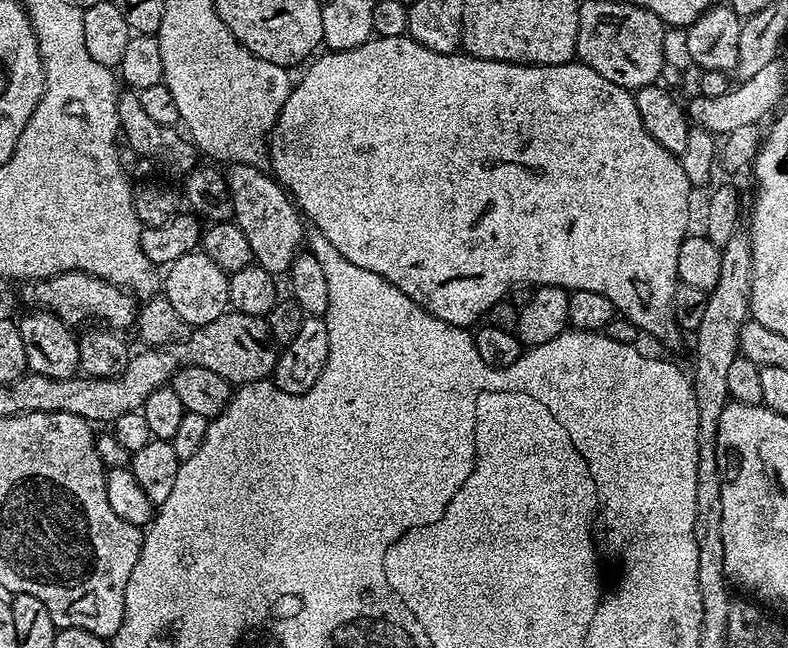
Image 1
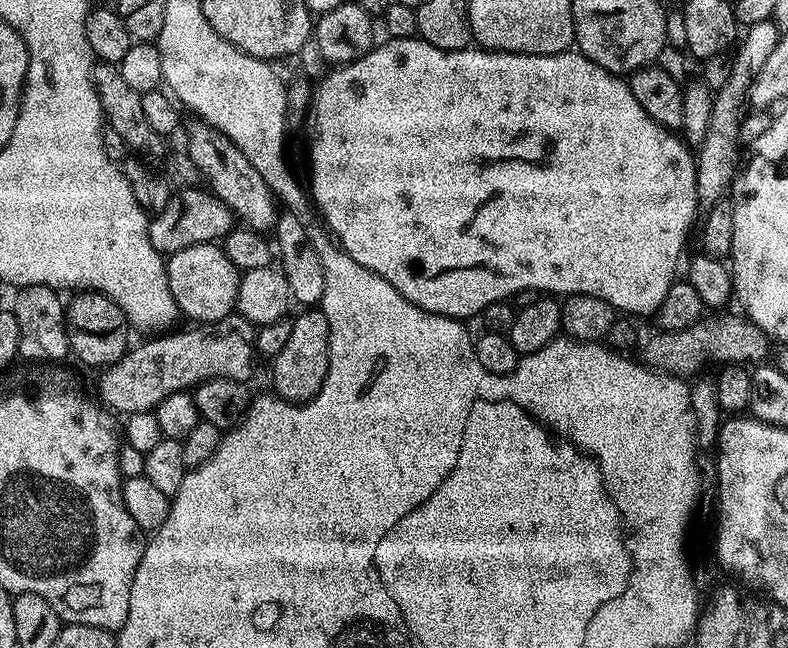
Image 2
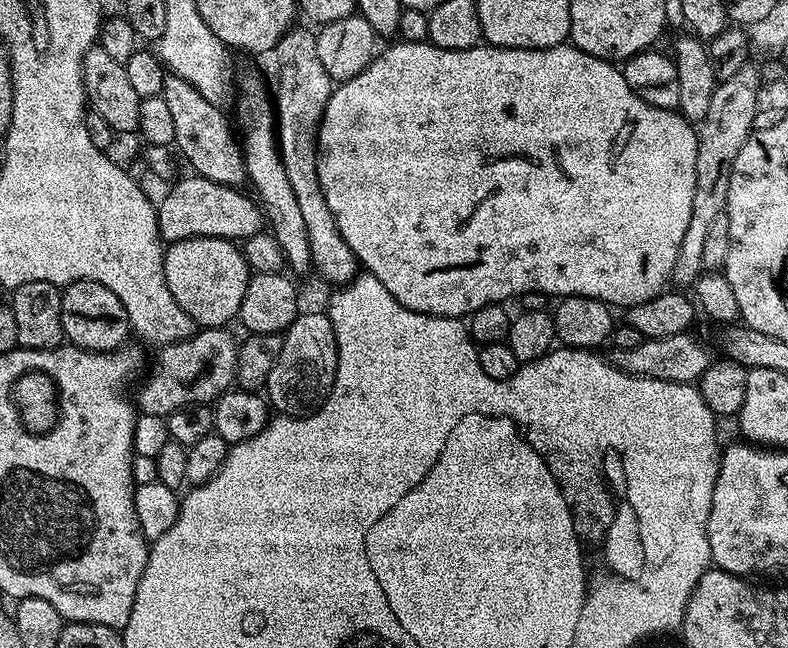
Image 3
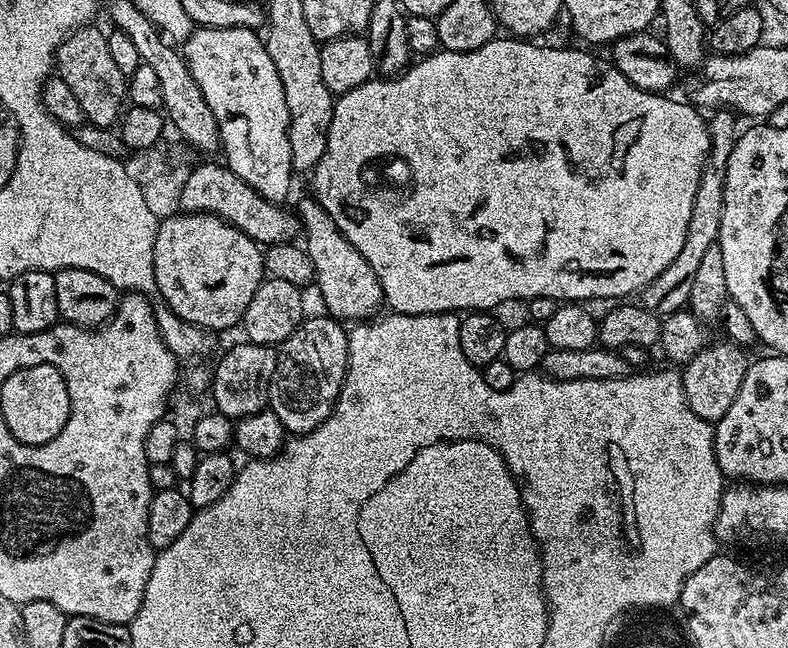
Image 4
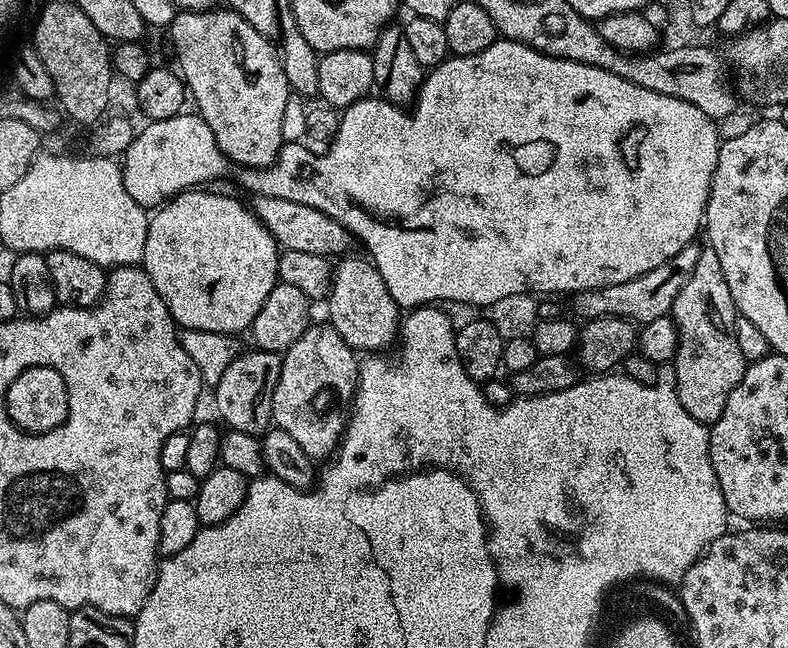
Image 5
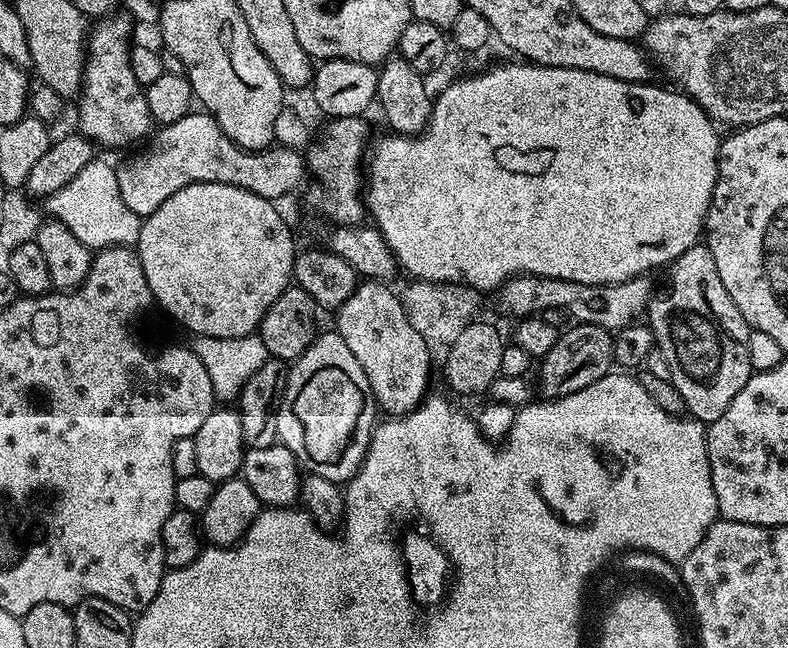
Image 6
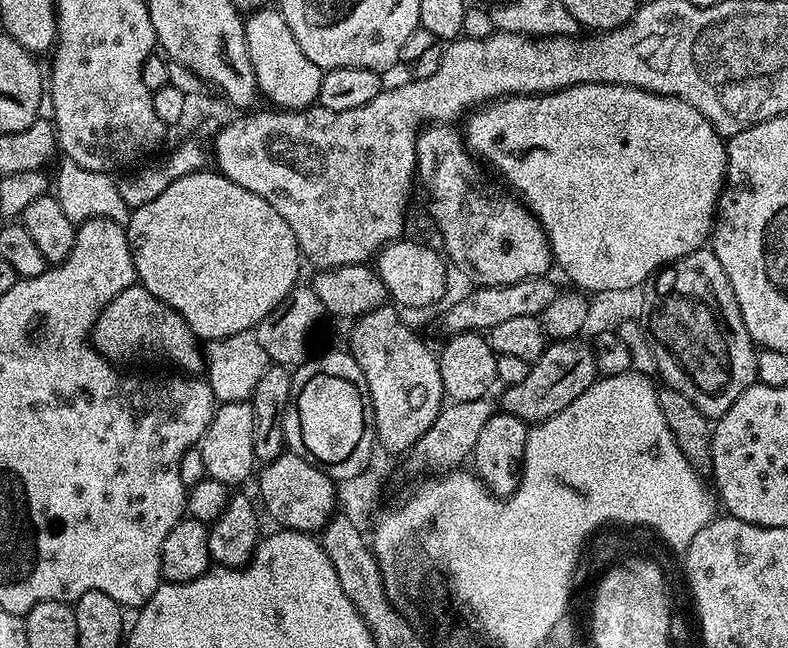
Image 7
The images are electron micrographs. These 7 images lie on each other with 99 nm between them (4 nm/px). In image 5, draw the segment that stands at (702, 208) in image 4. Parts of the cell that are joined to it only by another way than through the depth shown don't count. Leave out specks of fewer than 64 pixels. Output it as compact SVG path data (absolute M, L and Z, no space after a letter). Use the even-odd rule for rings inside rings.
M699 243L687 244L682 246L682 250L678 250L678 254L674 254L674 258L662 262L662 266L654 266L654 270L646 270L646 274L638 274L638 278L630 278L630 282L614 282L614 286L602 286L579 293L575 297L576 308L584 315L585 321L603 316L617 316L631 320L637 326L654 322L654 318L669 315L674 298L678 296L678 290L682 290L690 274L694 274L700 249Z

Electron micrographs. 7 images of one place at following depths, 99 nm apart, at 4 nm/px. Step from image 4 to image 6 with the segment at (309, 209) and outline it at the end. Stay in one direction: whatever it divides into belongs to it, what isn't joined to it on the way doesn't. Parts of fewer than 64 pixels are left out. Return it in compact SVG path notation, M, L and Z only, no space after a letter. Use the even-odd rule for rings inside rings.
M367 278L361 279L356 285L354 294L350 294L350 298L346 298L346 302L342 302L342 306L335 309L334 328L340 333L342 342L346 342L350 354L358 358L358 366L362 366L366 374L372 398L376 401L379 411L389 417L405 416L408 412L420 407L425 396L429 395L428 375L432 372L432 353L434 352L422 335L410 326L409 319L403 313L401 297L388 288L391 287L387 283Z

